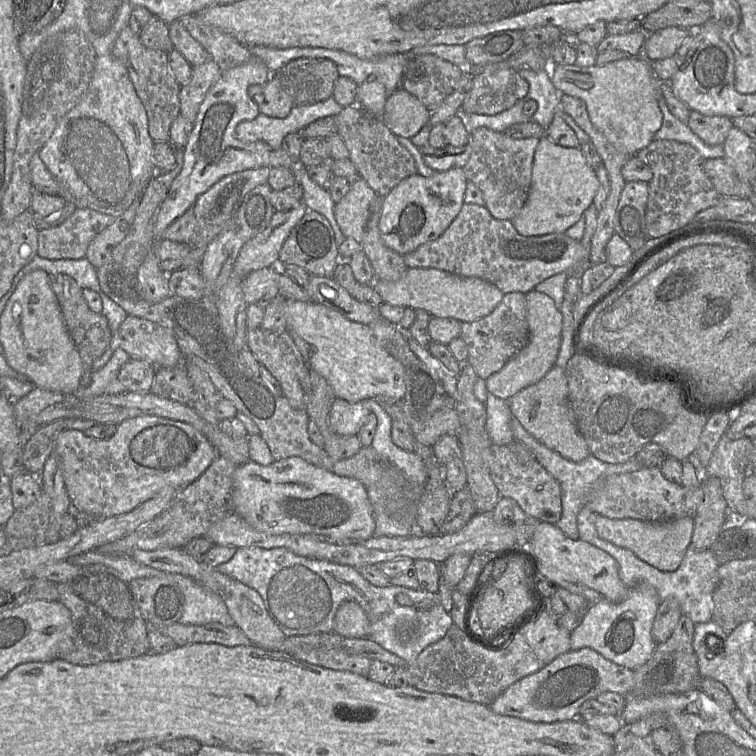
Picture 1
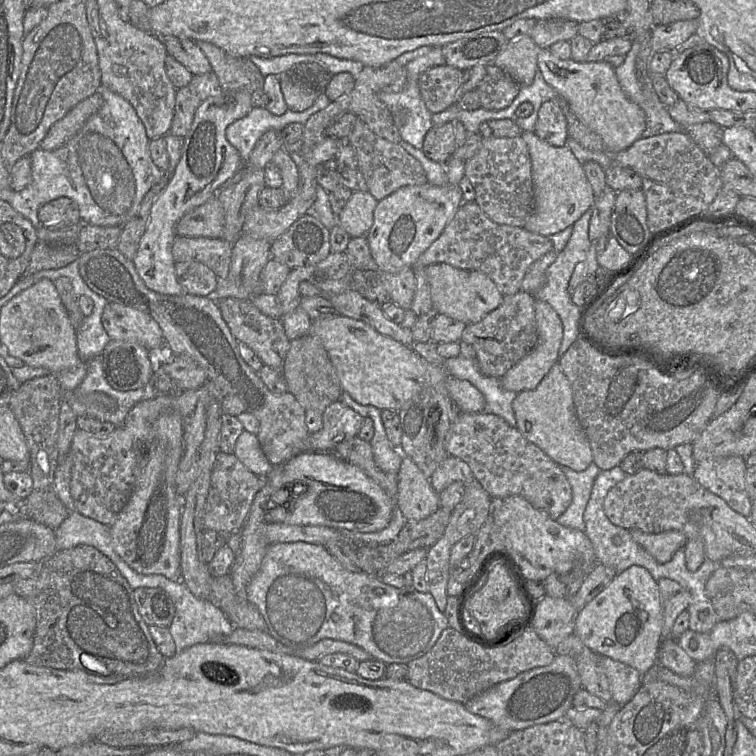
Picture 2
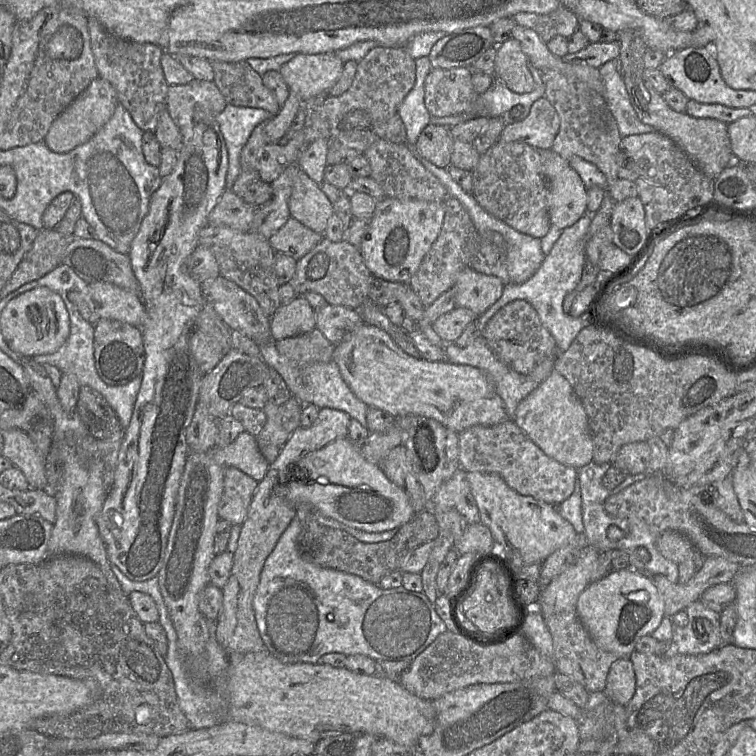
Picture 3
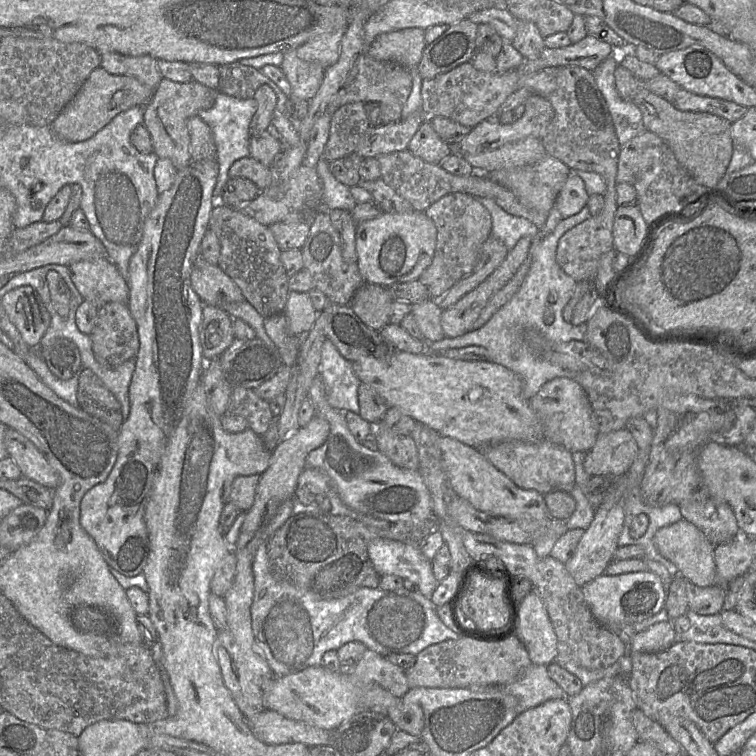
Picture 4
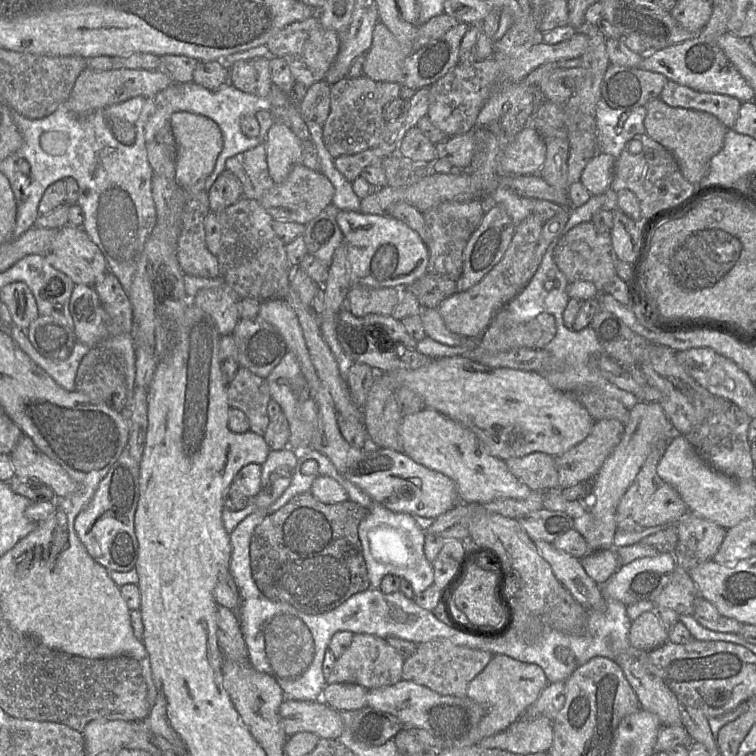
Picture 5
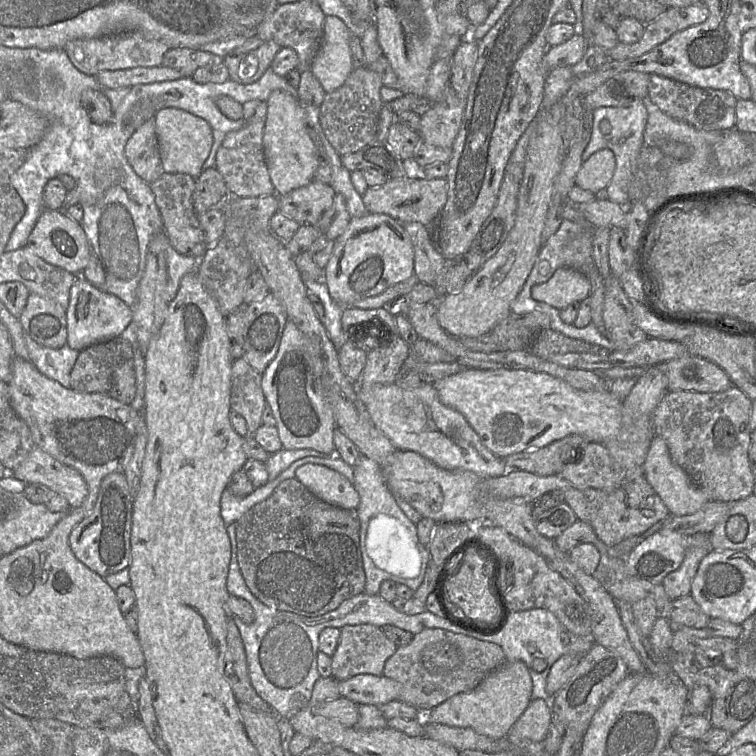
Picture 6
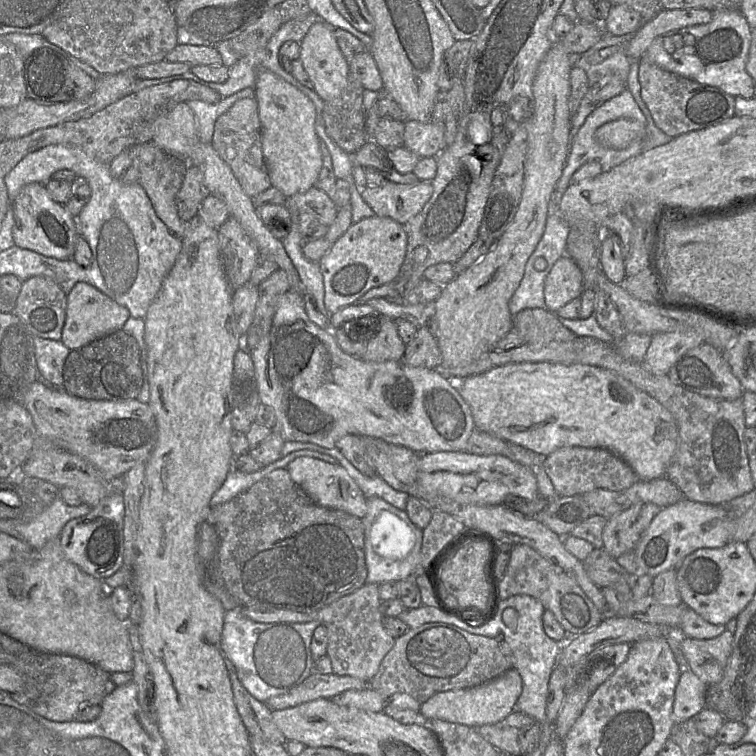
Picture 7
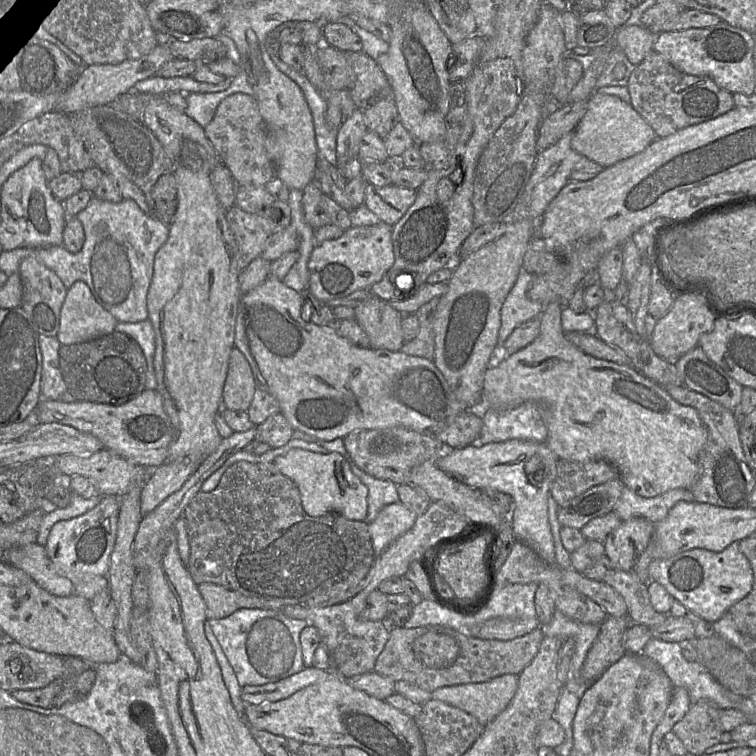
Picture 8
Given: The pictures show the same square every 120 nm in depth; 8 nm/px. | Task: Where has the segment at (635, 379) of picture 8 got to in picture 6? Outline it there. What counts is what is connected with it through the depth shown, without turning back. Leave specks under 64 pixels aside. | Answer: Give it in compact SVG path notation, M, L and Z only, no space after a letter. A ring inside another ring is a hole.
M563 266L558 268L551 278L532 287L532 297L559 310L581 303L590 296L591 284L587 276L576 269ZM464 368L457 374L433 383L440 401L460 412L481 438L484 445L499 457L537 450L569 435L580 435L604 444L621 430L622 401L610 391L582 391L545 372L513 369Z

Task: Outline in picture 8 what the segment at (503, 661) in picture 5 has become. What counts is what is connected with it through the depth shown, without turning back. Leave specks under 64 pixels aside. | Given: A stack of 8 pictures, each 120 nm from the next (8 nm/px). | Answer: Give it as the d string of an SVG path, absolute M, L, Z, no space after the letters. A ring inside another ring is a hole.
M505 674L485 682L441 687L431 695L432 699L469 713L485 727L510 703L517 691L518 680L519 675Z

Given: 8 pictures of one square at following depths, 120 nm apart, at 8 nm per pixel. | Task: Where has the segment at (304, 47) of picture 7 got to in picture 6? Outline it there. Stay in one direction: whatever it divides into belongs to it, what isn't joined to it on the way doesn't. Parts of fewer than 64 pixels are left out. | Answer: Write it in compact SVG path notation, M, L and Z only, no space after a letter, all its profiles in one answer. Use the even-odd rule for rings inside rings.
M325 17L322 42L310 71L326 93L339 88L353 71L349 45L351 36L341 19Z

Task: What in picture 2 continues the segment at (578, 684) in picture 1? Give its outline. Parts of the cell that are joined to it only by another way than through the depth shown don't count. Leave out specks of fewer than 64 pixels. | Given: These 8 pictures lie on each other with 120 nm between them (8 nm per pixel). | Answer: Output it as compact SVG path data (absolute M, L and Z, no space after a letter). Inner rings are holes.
M555 654L553 661L498 683L464 703L465 708L488 719L497 727L509 731L564 719L573 706L574 695L582 688L575 660L568 655ZM599 655L599 664L608 679L612 701L625 705L637 693L642 674L637 669L604 655Z

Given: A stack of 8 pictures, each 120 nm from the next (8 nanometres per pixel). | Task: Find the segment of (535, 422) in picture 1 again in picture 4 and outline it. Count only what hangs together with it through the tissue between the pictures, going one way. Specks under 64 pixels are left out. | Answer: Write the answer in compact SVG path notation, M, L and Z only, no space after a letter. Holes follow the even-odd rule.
M560 377L547 382L530 400L540 419L544 440L563 446L570 452L588 452L599 435L598 421L587 393L573 379Z

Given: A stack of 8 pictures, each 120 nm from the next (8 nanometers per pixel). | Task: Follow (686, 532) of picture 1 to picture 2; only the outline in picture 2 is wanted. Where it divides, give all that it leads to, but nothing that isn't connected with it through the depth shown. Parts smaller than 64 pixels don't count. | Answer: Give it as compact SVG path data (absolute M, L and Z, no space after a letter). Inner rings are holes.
M631 529L630 533L633 540L661 564L669 562L678 550L684 548L688 540L679 531L646 533L639 529Z

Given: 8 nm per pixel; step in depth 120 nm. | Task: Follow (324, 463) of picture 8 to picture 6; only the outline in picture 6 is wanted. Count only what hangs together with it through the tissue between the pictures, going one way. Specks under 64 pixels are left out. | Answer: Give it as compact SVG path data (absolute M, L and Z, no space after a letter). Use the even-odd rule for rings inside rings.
M318 464L297 468L295 478L320 500L344 509L357 509L360 496L345 476Z

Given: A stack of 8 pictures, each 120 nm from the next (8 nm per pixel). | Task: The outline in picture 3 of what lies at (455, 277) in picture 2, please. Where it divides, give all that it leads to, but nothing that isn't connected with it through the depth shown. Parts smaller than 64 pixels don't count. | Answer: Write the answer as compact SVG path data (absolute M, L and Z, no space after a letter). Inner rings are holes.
M466 268L459 274L453 287L456 307L468 308L480 316L501 297L504 284L496 276Z

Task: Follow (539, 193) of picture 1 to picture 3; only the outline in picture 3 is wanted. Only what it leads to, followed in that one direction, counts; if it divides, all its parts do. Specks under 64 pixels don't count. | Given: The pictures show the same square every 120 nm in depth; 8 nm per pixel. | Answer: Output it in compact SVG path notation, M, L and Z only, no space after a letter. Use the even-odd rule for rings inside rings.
M538 149L541 160L542 175L548 190L548 213L551 225L564 229L575 224L587 212L587 188L579 174L570 166L569 160L550 149Z

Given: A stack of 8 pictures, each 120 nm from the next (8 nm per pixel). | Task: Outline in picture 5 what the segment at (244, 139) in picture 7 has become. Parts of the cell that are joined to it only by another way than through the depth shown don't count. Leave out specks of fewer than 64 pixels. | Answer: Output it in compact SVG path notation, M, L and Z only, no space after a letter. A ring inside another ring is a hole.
M265 143L228 158L225 167L241 182L244 198L260 200L275 185L268 171Z

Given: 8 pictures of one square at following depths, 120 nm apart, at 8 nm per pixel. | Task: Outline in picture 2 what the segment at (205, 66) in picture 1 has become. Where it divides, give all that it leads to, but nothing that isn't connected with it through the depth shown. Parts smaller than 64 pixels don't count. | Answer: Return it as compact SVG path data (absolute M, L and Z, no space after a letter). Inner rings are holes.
M213 71L194 75L186 86L176 90L174 117L169 133L185 138L198 106L209 97L221 94L221 84Z

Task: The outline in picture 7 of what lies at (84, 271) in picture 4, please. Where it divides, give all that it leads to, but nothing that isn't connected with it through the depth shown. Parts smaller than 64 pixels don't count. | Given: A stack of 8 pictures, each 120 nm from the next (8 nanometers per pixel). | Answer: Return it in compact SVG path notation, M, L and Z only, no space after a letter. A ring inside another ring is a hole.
M45 184L25 185L12 200L11 208L14 212L12 236L15 246L47 257L72 259L79 235L77 220L65 209L64 205L52 199Z

